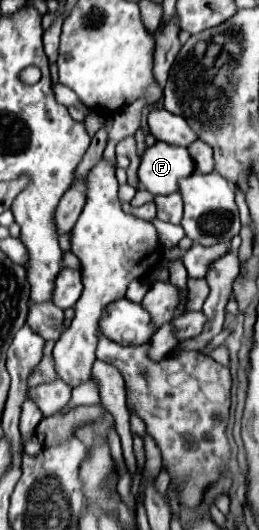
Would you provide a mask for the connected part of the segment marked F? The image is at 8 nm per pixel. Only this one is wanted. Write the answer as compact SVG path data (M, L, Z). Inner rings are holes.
M155 142L141 156L139 180L151 194L173 194L179 190L179 180L193 172L193 160L183 146Z

